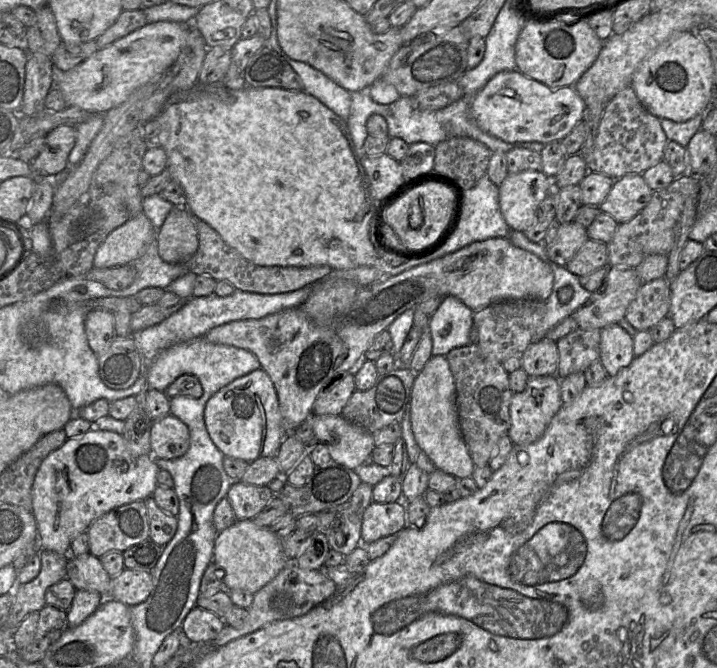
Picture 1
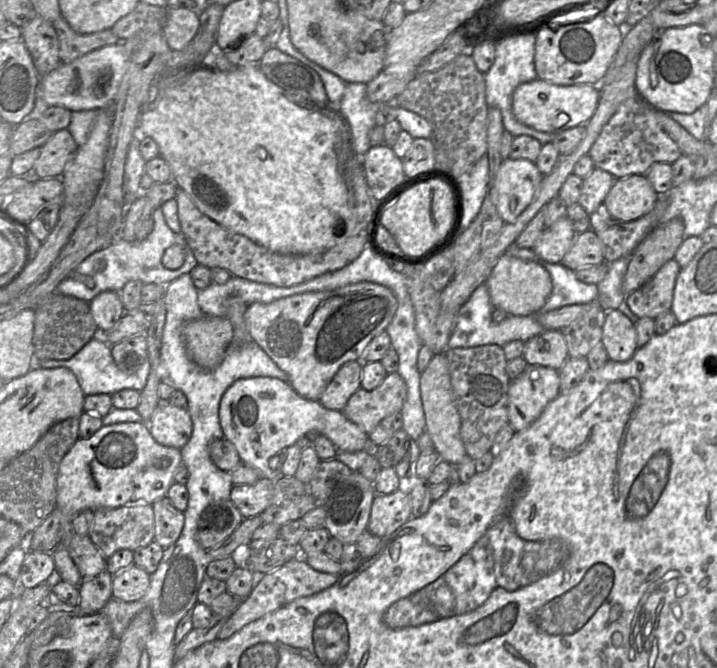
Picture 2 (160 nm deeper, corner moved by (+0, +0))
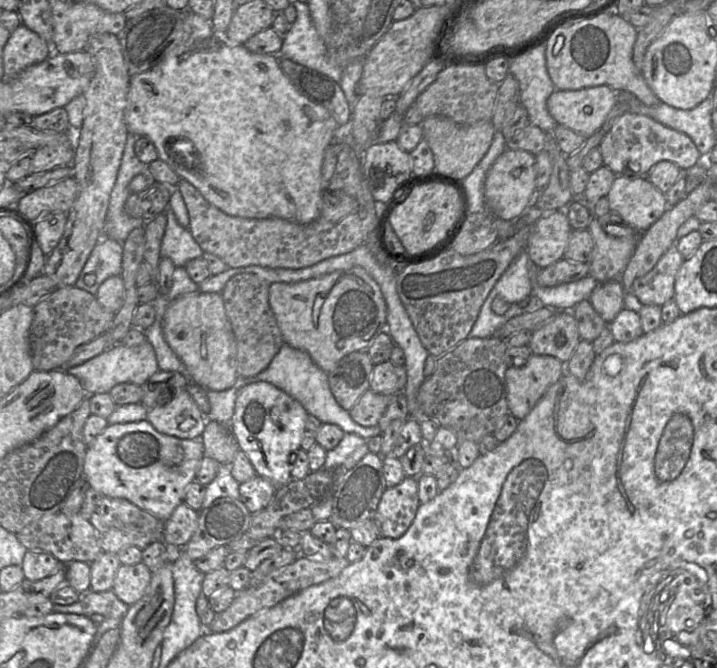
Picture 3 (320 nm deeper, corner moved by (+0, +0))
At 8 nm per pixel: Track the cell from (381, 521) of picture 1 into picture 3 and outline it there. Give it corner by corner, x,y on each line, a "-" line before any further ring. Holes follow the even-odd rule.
406,476
396,486
386,488
374,517
379,537
401,537
413,522
420,504
417,477

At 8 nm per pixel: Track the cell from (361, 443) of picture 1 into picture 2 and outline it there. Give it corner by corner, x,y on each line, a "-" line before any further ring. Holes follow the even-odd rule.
271,377
244,378
235,381
224,393
219,405
219,421
224,437
237,449
242,463
255,468
261,478
276,481
282,476
282,465
287,448
307,433
316,431
332,441
339,451
357,452
364,449
369,435
357,424
350,421
342,411
330,410
318,400
308,400
298,395
291,385

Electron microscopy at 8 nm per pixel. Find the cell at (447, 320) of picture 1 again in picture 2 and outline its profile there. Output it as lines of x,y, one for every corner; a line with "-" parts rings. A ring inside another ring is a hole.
483,283
472,292
469,299
459,308
447,349
477,347
487,344
496,344
503,347
512,340
526,342
545,330
537,320
537,312
524,316
508,315
504,320
496,323
492,319
493,311
494,308
491,304
487,287

